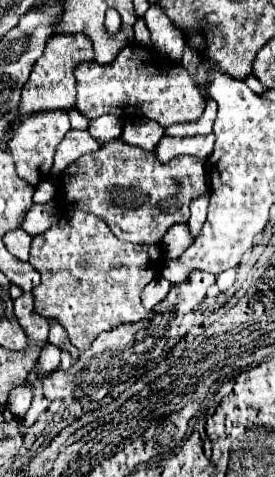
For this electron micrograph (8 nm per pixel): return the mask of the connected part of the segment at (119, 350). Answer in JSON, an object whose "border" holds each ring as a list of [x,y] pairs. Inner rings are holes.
{"border":[[[193,271],[191,277],[189,277],[189,289],[195,289],[197,293],[187,293],[187,287],[185,287],[185,285],[173,285],[171,291],[169,291],[169,295],[167,295],[167,299],[161,301],[159,305],[155,305],[153,311],[149,313],[149,317],[147,317],[145,321],[119,325],[119,327],[115,327],[115,329],[111,329],[111,331],[107,331],[107,333],[101,333],[101,335],[93,341],[93,345],[91,345],[85,353],[81,353],[81,357],[79,357],[79,349],[69,343],[67,333],[63,331],[63,327],[61,327],[59,323],[55,323],[55,319],[47,319],[51,327],[48,336],[48,341],[51,345],[47,345],[47,349],[41,353],[35,373],[37,373],[37,375],[47,375],[50,374],[51,371],[55,371],[55,369],[59,367],[59,363],[61,363],[61,351],[67,351],[73,359],[79,359],[79,361],[75,361],[75,365],[73,365],[71,369],[67,369],[67,371],[57,369],[57,371],[51,373],[49,377],[45,377],[45,379],[43,379],[43,395],[45,395],[47,399],[65,399],[65,397],[83,399],[83,397],[95,397],[95,395],[101,399],[101,397],[105,397],[105,395],[109,395],[109,393],[113,391],[113,385],[123,385],[123,383],[127,383],[127,381],[135,381],[135,379],[139,377],[139,357],[145,357],[145,359],[165,357],[165,351],[171,351],[171,349],[177,345],[177,341],[183,339],[183,331],[181,331],[183,325],[185,325],[183,319],[185,319],[189,313],[193,313],[193,311],[201,305],[201,301],[205,299],[205,293],[199,293],[199,291],[207,291],[213,283],[215,283],[213,274],[203,271]]]}

